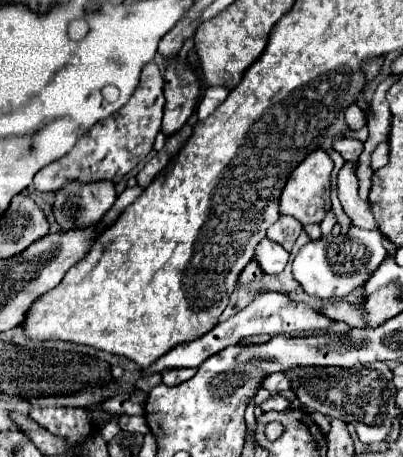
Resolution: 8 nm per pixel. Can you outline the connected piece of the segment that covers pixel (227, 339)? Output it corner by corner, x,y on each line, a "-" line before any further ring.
271,291
271,293
263,293
257,295
243,311
239,311
235,317
215,325
209,333
205,333
203,337
191,341
191,343
183,343
177,345
175,349
171,349
171,353
165,353
163,357
159,357
159,361
155,361
155,365
151,365
149,369
141,371
141,375
153,375
153,373
163,373
167,369
181,369
181,367
199,367
207,357
219,353
221,349
239,343
243,337
251,337
251,335
261,335
261,333
269,333
269,335
303,335
303,333
323,333
327,331
331,319
327,319
325,315
315,313
307,303
295,303
289,297

